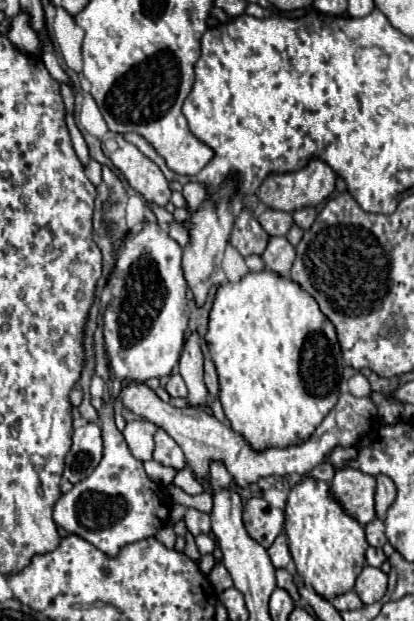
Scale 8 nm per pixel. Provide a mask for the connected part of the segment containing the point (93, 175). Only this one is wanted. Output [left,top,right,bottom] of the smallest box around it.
[86,160,102,186]

